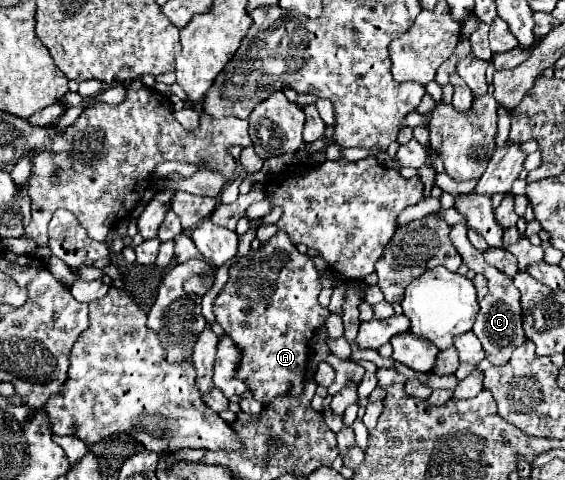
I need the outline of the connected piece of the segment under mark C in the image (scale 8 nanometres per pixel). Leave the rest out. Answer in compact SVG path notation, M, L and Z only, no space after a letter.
M456 224L452 226L452 232L450 232L450 240L452 244L456 246L458 254L462 256L464 264L468 264L468 268L472 268L474 272L480 272L484 274L484 278L488 280L488 294L480 300L480 312L476 316L476 322L474 322L474 328L472 332L478 336L478 340L482 342L484 346L484 352L486 352L486 358L494 364L494 366L502 366L510 360L512 352L522 346L526 342L526 334L524 334L524 328L522 328L522 304L518 300L518 290L514 288L512 284L512 278L506 276L504 272L498 272L494 266L486 264L484 256L480 250L476 250L468 238L466 238L466 230L468 226L464 224Z

